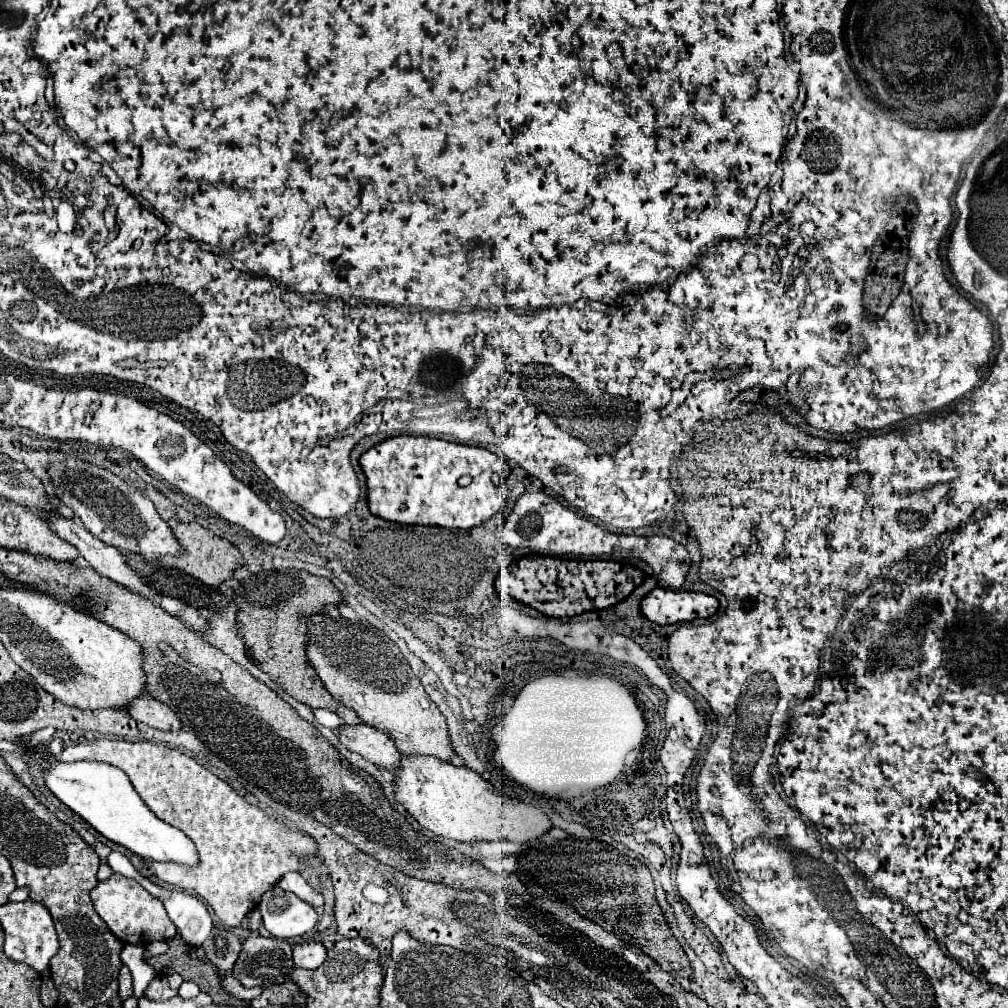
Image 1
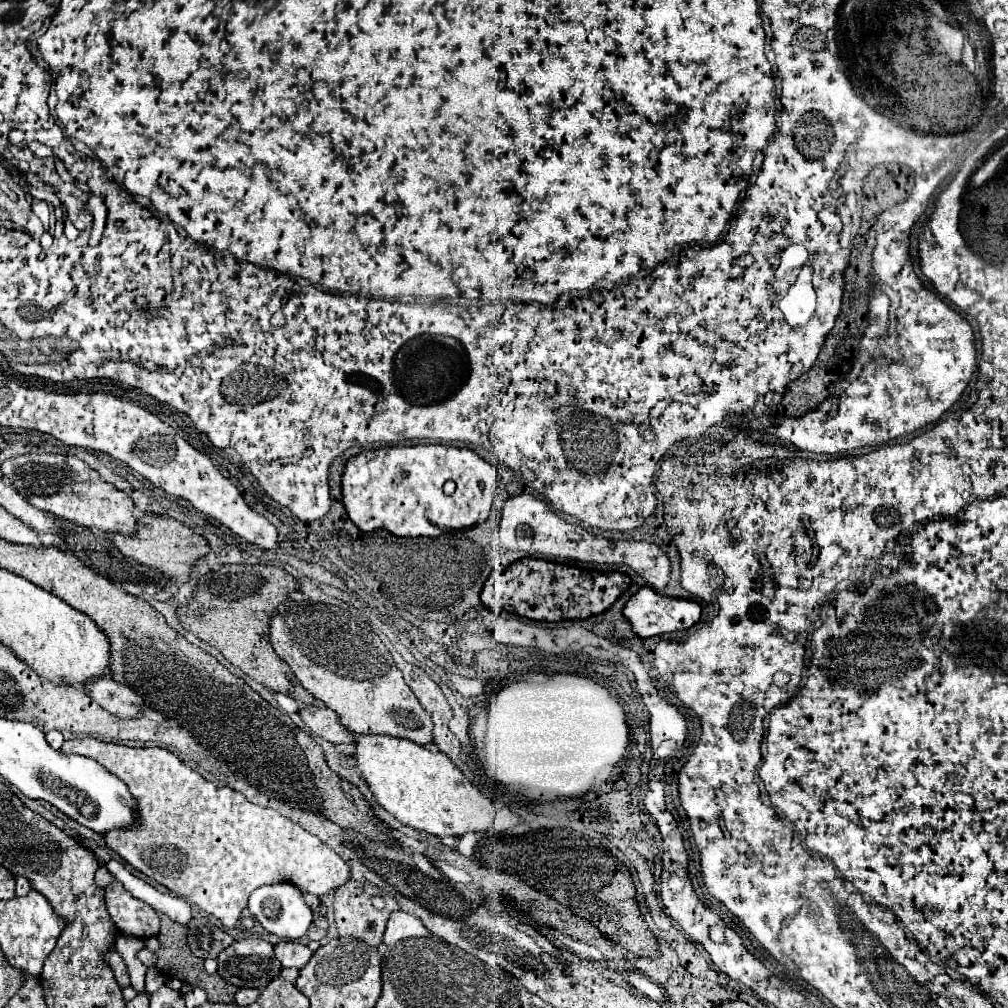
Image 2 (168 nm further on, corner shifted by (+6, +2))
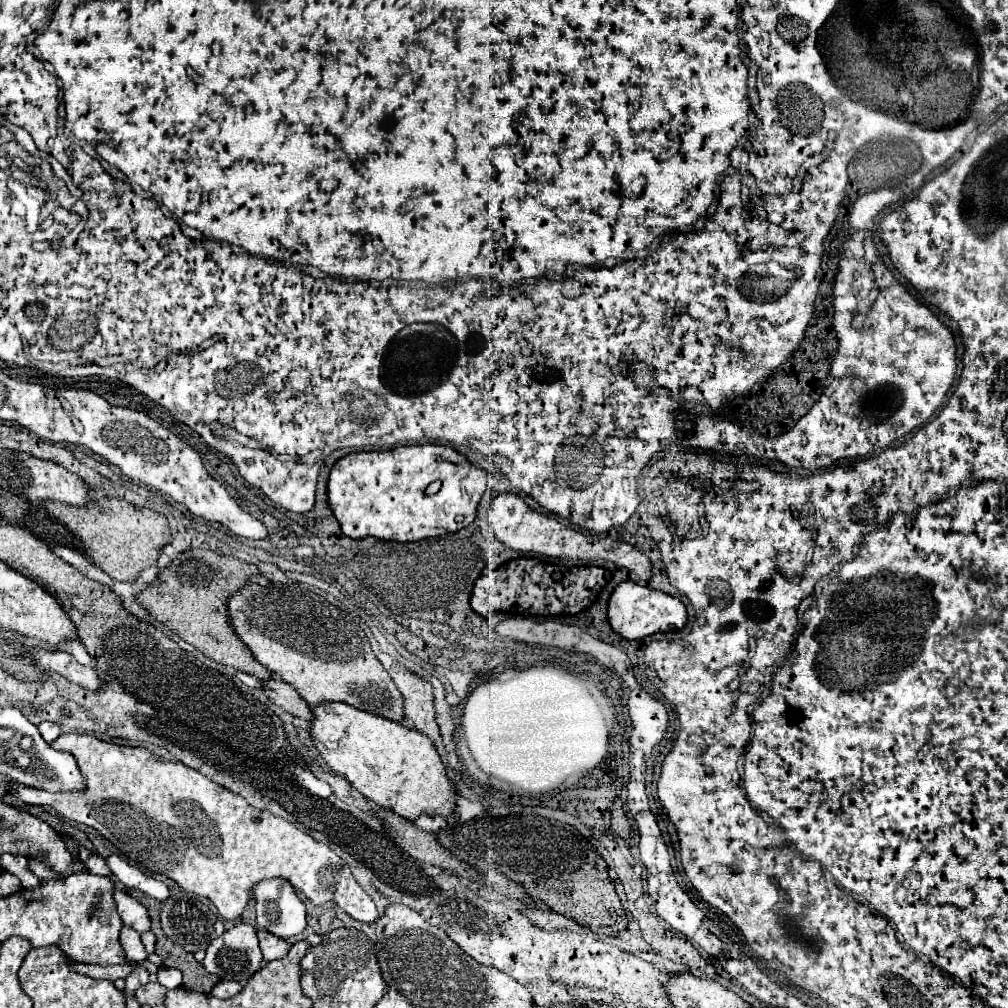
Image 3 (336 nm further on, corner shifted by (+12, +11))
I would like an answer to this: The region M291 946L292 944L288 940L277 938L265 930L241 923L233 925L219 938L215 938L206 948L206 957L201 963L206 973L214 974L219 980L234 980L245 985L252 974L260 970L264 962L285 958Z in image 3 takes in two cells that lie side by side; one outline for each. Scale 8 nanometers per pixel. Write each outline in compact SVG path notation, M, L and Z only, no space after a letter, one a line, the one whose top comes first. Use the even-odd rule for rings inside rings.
M246 923L225 930L205 951L206 957L201 963L206 973L214 974L219 980L240 982L241 985L245 985L264 964L256 928Z
M256 928L256 932L264 962L285 958L292 946L291 942L277 938L277 936L259 928Z

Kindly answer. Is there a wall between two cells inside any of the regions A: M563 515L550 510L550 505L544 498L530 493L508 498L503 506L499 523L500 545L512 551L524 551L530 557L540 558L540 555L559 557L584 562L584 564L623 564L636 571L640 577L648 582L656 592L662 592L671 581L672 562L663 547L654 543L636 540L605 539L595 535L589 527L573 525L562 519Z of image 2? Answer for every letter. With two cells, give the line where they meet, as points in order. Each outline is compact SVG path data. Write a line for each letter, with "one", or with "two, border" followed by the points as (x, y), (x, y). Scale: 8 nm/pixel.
A: one

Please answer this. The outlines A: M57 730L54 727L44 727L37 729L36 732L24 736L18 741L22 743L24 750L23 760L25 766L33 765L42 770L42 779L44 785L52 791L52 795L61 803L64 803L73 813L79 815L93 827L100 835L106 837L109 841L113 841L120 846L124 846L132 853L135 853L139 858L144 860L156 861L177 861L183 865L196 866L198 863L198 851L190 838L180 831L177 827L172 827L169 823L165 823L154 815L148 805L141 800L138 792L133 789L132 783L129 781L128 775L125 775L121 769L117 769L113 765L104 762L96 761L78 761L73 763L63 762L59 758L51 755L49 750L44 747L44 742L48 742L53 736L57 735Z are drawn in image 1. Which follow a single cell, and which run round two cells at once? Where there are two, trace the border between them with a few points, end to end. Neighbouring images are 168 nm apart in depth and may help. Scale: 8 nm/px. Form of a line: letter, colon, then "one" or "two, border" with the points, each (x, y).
A: one

